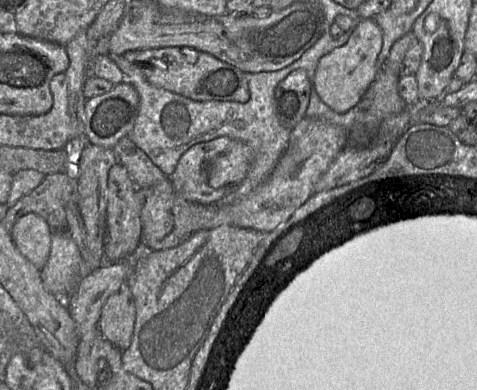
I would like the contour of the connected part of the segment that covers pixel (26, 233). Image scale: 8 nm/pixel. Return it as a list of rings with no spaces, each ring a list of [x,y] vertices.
[[[28,213],[20,217],[10,235],[21,254],[39,271],[45,266],[51,249],[51,229],[40,215]]]

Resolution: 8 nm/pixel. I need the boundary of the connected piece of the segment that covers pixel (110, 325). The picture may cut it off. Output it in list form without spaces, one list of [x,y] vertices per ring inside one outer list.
[[[127,284],[113,293],[101,310],[98,329],[107,341],[121,351],[131,344],[135,313],[134,299]]]

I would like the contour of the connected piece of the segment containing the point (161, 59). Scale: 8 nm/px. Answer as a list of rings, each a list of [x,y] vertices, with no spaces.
[[[166,47],[132,50],[126,52],[125,59],[138,68],[146,80],[155,87],[163,88],[195,101],[233,101],[245,103],[250,99],[246,73],[220,59],[189,47]]]

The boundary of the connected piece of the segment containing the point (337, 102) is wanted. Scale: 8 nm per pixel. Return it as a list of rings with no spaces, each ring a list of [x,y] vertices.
[[[373,18],[362,19],[352,30],[347,43],[323,56],[316,69],[314,88],[333,111],[344,114],[356,107],[378,76],[377,59],[383,45],[383,33]]]

